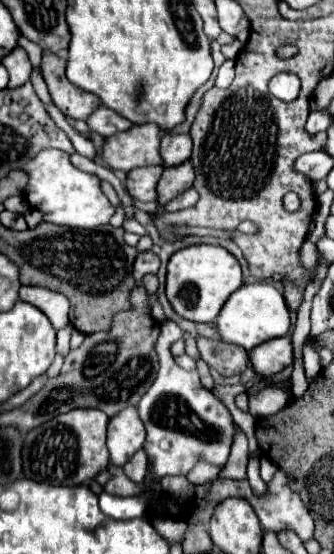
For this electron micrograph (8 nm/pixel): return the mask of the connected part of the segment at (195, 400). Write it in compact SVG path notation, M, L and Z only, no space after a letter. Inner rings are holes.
M165 320L161 324L161 338L157 340L157 356L161 362L161 370L153 386L141 398L137 410L139 418L145 424L147 440L143 444L149 460L153 462L153 472L157 480L169 474L187 476L189 470L197 464L197 460L207 460L211 464L223 466L229 458L229 450L233 444L233 418L223 402L219 402L203 384L199 382L199 372L183 370L175 364L169 348L173 342L181 338L181 328Z

